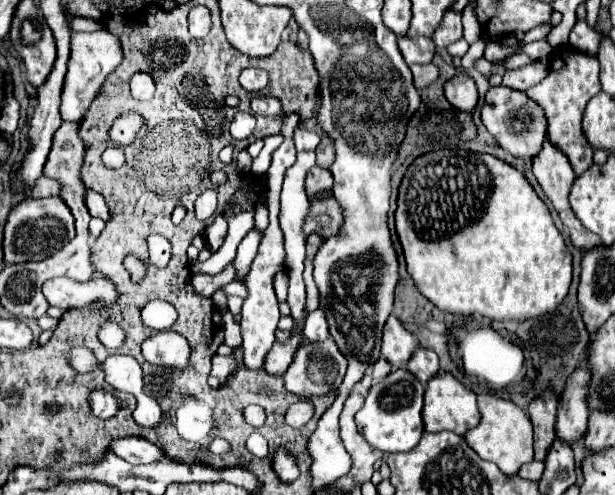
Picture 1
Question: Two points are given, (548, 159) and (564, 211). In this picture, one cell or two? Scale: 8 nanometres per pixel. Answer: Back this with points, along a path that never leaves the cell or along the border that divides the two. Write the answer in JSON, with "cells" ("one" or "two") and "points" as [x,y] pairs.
{"cells":"one","points":[[557,185]]}

